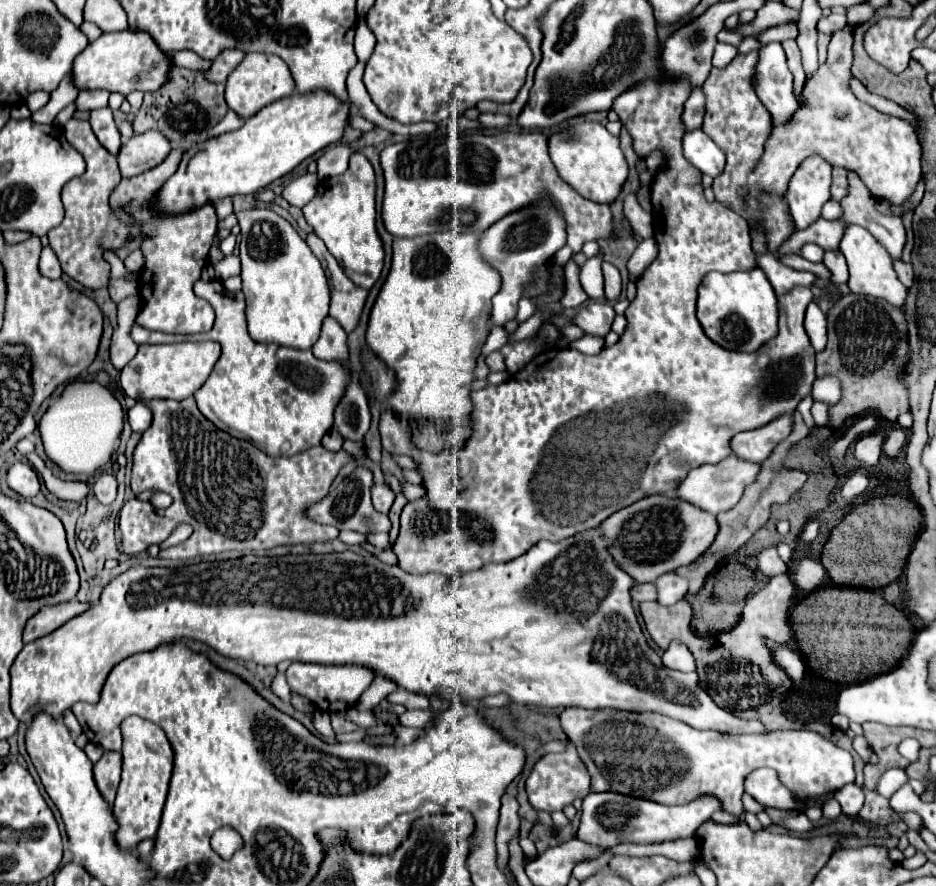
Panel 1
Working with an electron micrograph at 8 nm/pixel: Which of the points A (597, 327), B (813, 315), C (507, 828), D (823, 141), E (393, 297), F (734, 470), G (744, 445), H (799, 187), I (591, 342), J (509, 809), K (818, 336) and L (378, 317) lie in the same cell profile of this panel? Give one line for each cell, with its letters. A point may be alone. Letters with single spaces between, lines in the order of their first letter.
A
B K
C J
D
E L
F
G
H
I

